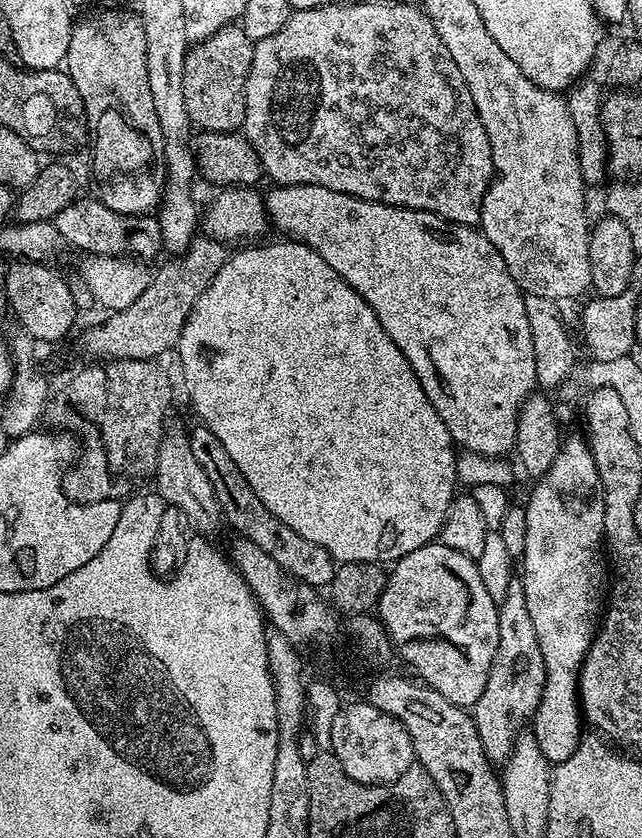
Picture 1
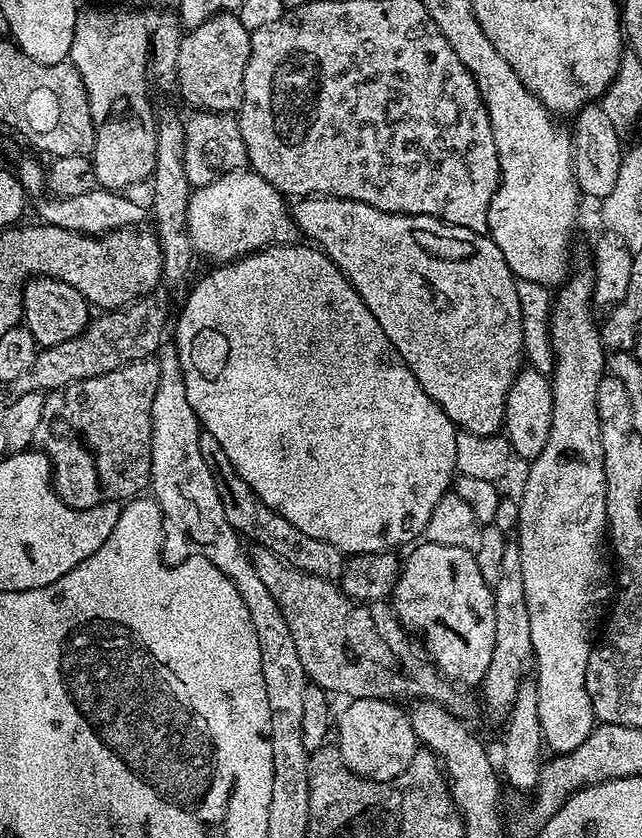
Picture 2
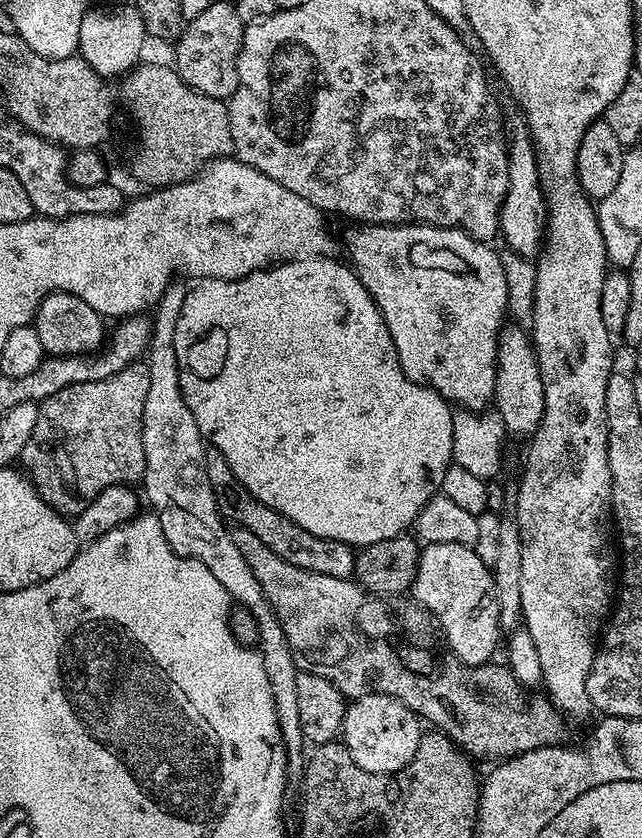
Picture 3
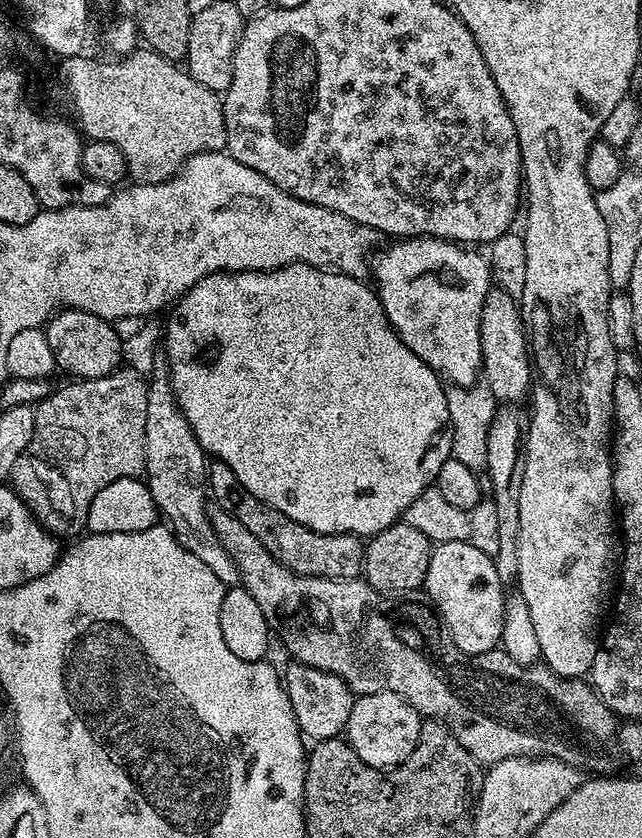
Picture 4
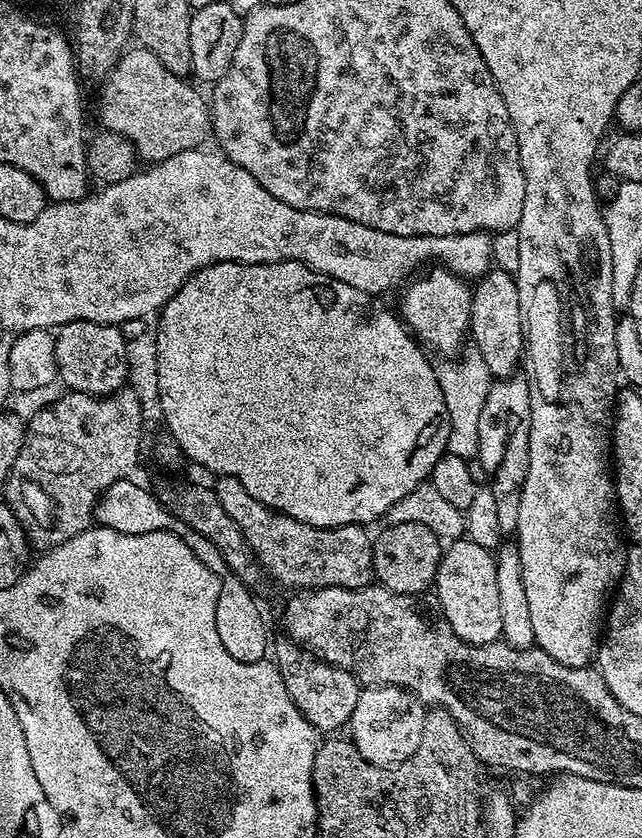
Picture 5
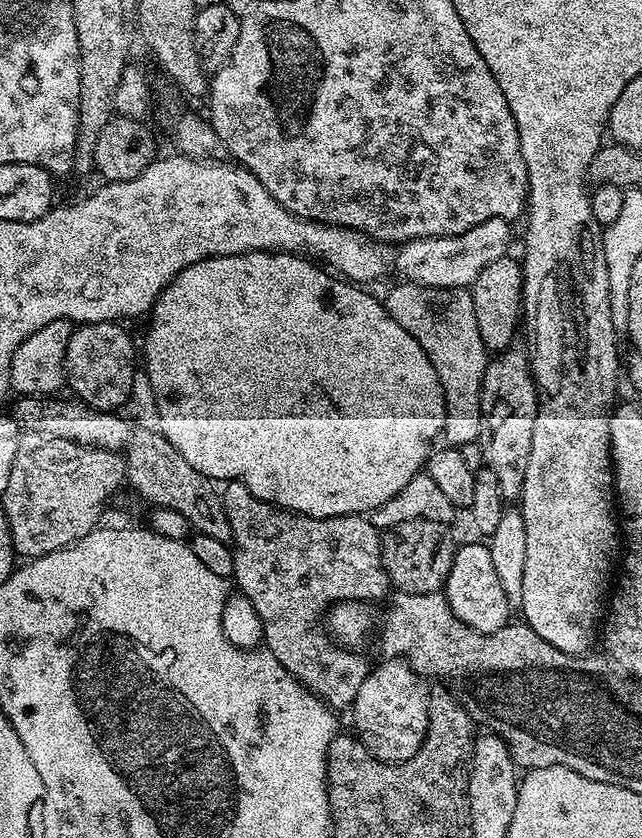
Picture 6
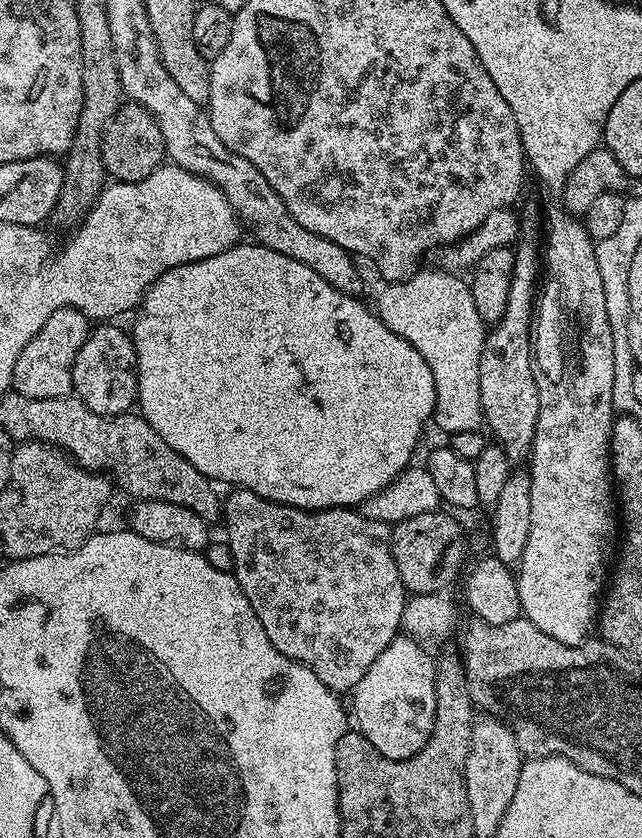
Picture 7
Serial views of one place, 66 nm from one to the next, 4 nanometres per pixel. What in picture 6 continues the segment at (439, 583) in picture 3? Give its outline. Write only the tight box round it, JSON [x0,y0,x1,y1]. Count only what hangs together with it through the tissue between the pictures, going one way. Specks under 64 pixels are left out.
[442,543,510,632]

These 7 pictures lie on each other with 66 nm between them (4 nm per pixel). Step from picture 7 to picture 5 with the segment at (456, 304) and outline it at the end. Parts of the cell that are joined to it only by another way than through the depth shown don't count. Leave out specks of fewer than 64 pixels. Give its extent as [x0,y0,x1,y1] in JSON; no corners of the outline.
[435,350,494,461]

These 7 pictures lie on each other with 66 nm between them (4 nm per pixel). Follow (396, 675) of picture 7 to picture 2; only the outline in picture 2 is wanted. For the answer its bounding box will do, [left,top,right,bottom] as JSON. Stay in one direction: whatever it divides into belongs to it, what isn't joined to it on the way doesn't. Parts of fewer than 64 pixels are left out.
[334,698,418,780]

